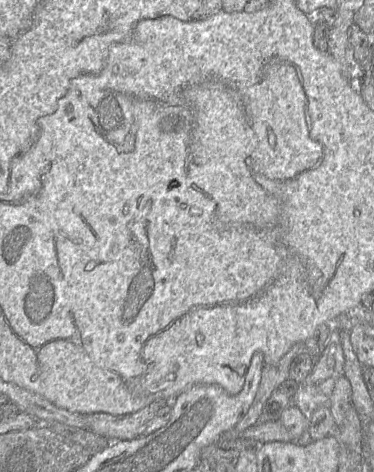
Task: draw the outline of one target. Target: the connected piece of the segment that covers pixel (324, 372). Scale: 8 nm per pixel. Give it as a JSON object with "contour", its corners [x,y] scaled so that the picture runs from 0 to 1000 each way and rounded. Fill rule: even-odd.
{"contour":[[[904,701],[882,708],[872,737],[834,788],[781,833],[778,854],[829,888],[853,860],[877,858],[898,805],[920,794],[922,758]]]}

